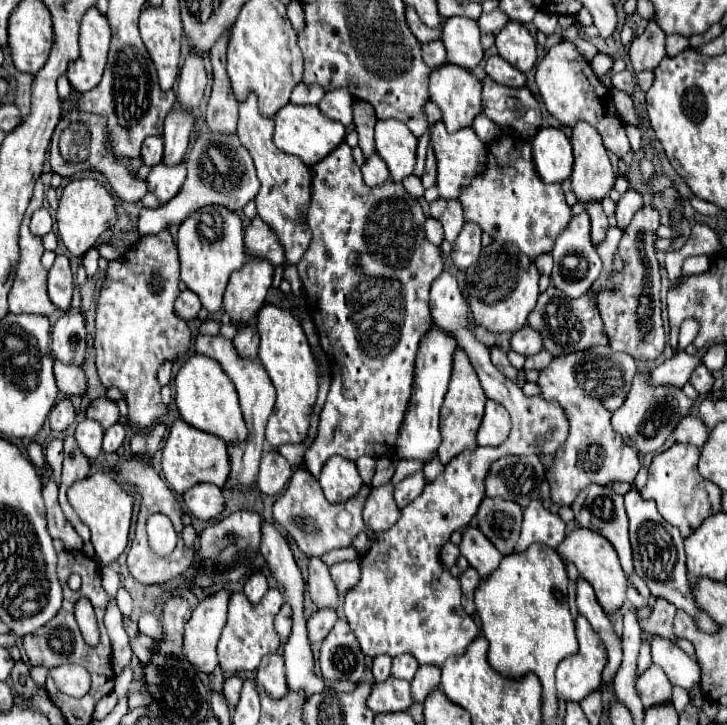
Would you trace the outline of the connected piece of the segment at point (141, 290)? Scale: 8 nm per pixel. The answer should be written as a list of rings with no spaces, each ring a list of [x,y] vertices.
[[[162,230],[160,234],[150,234],[134,242],[124,258],[110,262],[106,270],[106,282],[98,294],[96,304],[96,368],[104,388],[120,388],[126,396],[128,410],[130,410],[130,426],[136,430],[146,430],[154,426],[166,412],[166,404],[162,402],[158,384],[158,368],[164,362],[176,362],[184,352],[188,352],[192,334],[186,322],[182,322],[174,314],[174,300],[178,298],[180,282],[180,268],[178,268],[178,254],[176,244],[170,230]]]

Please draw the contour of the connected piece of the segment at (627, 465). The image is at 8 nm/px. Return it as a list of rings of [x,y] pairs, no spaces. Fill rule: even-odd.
[[[610,346],[556,356],[548,368],[540,370],[540,396],[544,400],[558,402],[570,422],[570,434],[564,448],[556,450],[554,462],[546,468],[546,480],[550,484],[554,504],[570,506],[570,502],[578,496],[578,490],[588,484],[632,482],[636,478],[640,470],[640,456],[634,446],[624,446],[622,438],[610,424],[614,410],[618,410],[626,400],[634,374],[634,358],[614,352]],[[591,444],[596,444],[596,448],[586,448]]]

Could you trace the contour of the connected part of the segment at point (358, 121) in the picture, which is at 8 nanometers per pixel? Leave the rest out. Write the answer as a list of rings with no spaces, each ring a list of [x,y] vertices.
[[[358,100],[354,104],[354,124],[356,132],[360,138],[360,148],[364,156],[374,154],[374,124],[376,124],[376,114],[374,108],[368,102]]]

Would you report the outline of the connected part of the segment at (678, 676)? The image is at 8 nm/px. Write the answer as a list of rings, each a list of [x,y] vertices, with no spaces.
[[[644,632],[644,638],[650,638],[652,660],[666,672],[672,684],[682,686],[686,692],[690,692],[694,686],[700,686],[700,666],[694,658],[666,638],[650,636],[648,632]]]

